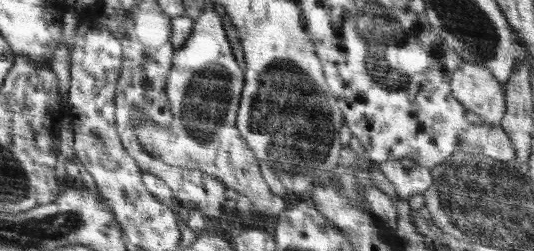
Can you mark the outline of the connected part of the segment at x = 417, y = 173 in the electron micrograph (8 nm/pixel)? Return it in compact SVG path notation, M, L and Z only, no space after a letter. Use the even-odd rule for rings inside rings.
M399 160L381 162L379 169L393 184L397 195L404 200L416 193L423 194L433 183L431 170L416 165L411 169L405 169Z

